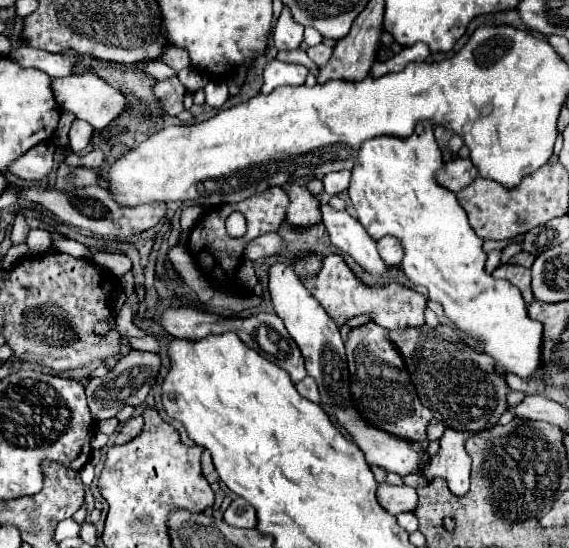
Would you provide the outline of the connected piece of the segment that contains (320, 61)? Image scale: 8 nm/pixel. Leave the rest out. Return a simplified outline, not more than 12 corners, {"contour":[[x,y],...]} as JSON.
{"contour":[[320,43],[306,53],[318,67],[332,57],[332,47]]}

